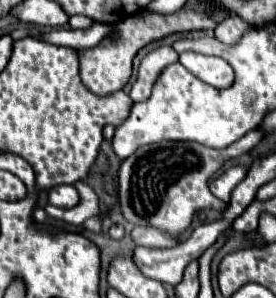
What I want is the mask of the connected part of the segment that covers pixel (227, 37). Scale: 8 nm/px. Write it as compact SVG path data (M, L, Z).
M230 17L216 27L214 35L224 43L234 43L234 41L238 41L238 37L242 37L242 33L246 29L250 29L250 25L242 23L242 19L238 19L238 17Z

